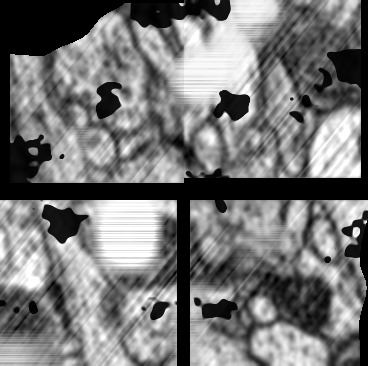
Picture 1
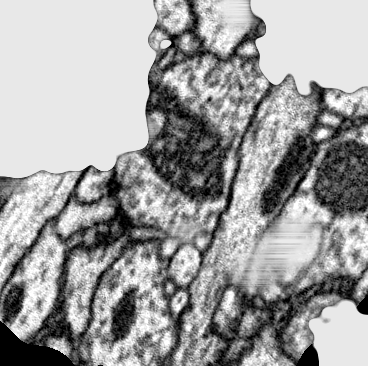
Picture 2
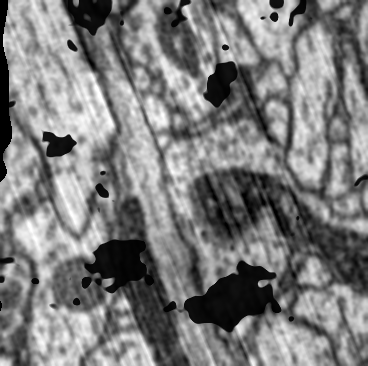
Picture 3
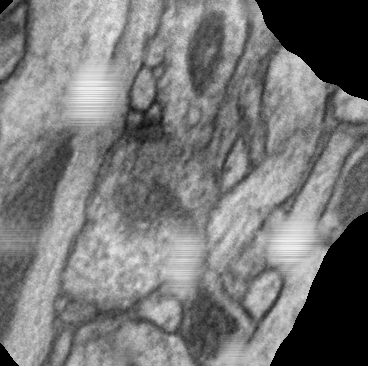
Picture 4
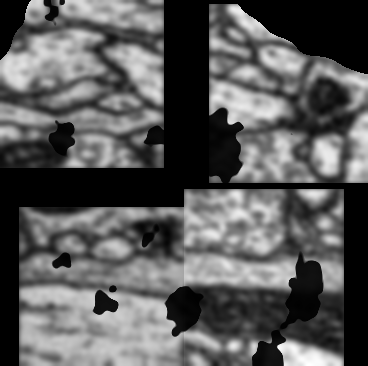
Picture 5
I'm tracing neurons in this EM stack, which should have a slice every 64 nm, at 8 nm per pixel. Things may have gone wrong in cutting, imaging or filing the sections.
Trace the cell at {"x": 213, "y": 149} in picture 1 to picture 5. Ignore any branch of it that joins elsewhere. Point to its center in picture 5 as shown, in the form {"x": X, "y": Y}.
{"x": 120, "y": 100}

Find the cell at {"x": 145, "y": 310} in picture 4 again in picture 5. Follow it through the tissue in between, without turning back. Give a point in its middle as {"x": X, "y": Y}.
{"x": 326, "y": 158}

